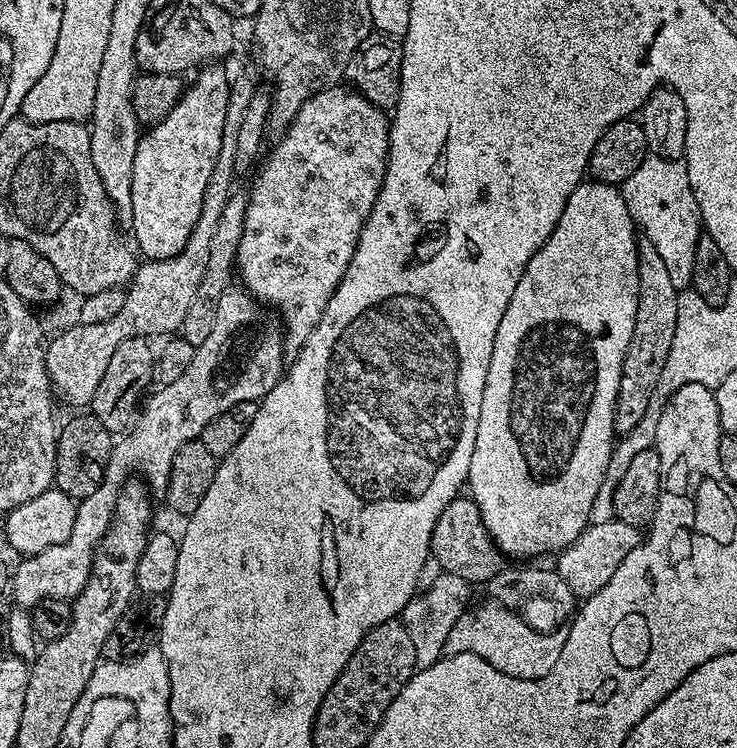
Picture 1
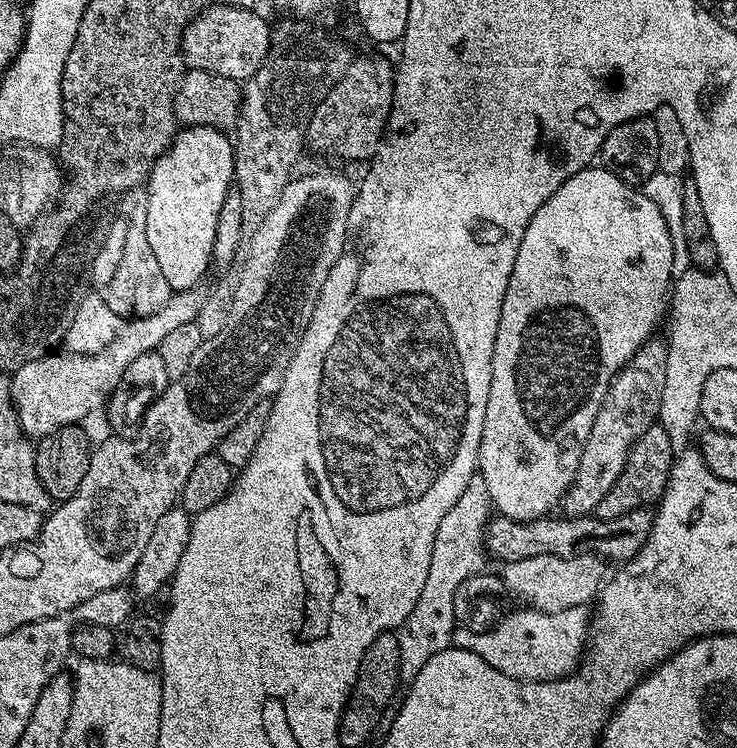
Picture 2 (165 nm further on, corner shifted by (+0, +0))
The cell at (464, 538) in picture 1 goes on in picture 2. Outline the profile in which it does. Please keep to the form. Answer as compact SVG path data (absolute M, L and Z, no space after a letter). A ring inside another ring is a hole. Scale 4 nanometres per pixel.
M651 507L630 510L630 514L622 514L622 518L599 520L595 514L591 516L573 516L571 518L541 518L539 520L511 520L508 516L493 515L484 530L484 546L489 557L497 556L500 562L521 560L522 558L538 558L538 554L550 554L558 558L574 558L582 554L598 556L605 562L623 562L634 558L642 546L646 546L646 538L650 538L652 518Z

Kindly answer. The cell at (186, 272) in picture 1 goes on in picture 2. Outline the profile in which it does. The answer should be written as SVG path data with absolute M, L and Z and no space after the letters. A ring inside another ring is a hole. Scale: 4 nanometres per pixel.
M200 290L173 292L168 297L166 303L154 314L129 319L121 327L118 335L115 336L114 342L110 342L110 346L106 346L94 354L83 356L77 352L56 350L47 356L38 358L34 362L26 362L26 366L17 368L10 376L12 403L16 405L16 416L20 420L20 428L24 432L24 435L29 438L49 436L51 432L57 432L60 428L64 428L68 424L80 424L84 422L84 419L99 404L101 407L107 401L108 397L111 396L112 391L118 386L122 374L126 374L126 366L130 366L130 362L134 362L134 358L138 358L147 352L157 351L162 338L166 338L166 334L171 334L176 327L195 324L205 299L205 293L203 291L200 293Z

